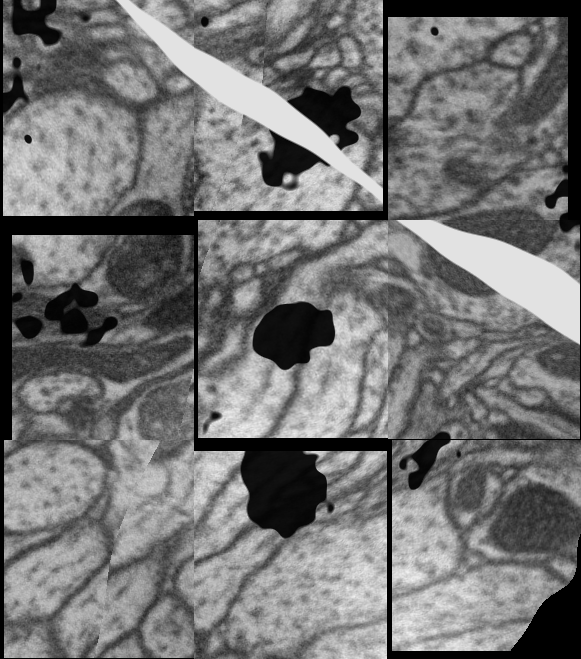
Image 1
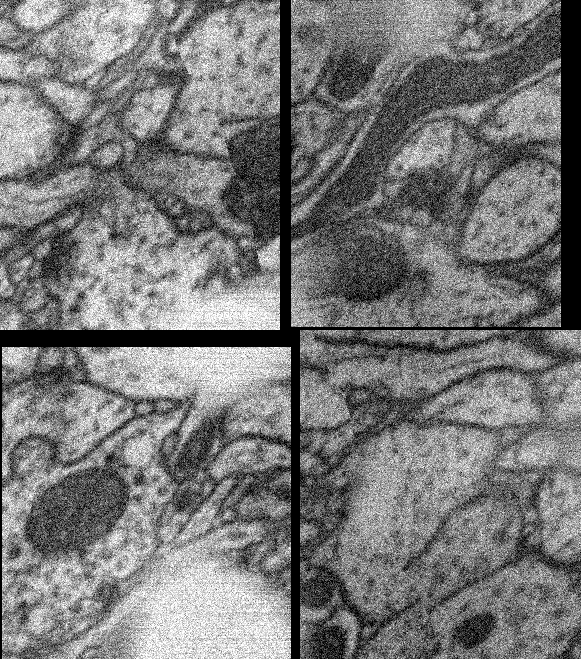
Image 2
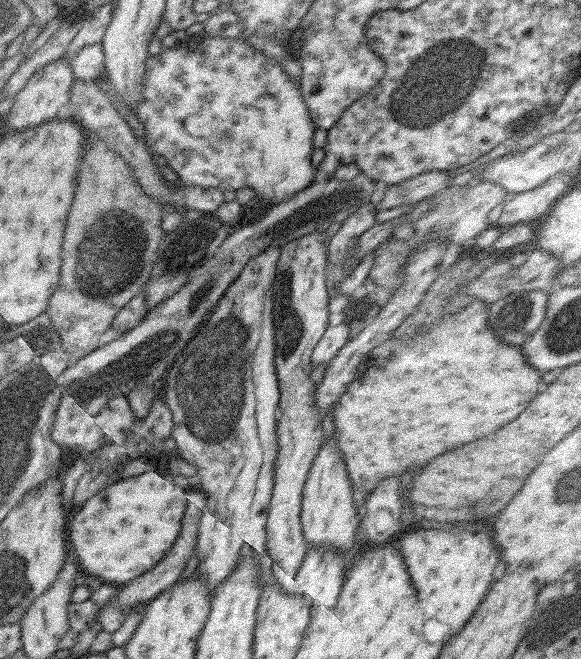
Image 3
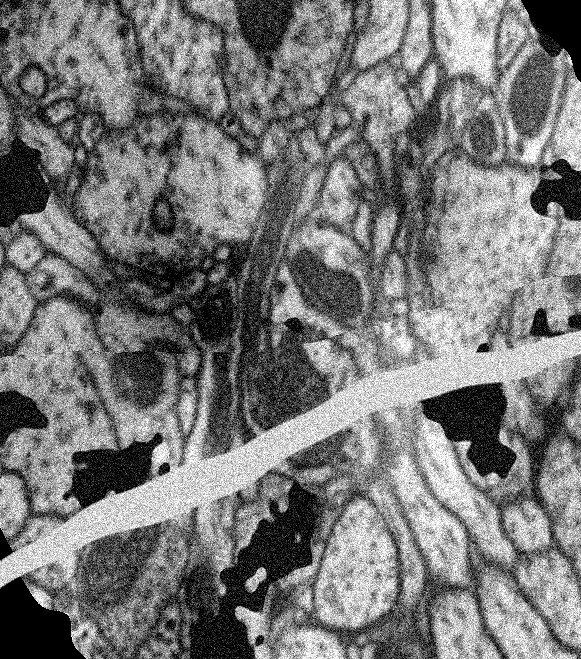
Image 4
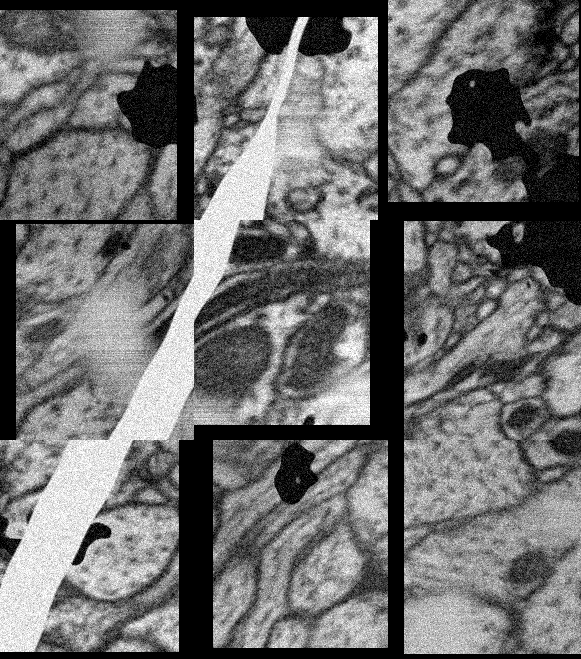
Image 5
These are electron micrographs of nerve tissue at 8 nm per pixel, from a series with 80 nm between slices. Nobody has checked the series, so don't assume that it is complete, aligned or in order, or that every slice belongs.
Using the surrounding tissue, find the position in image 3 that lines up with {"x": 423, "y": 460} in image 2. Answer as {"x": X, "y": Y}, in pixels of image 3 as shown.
{"x": 383, "y": 428}

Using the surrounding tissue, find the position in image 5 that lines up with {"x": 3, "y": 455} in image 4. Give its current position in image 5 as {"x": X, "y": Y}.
{"x": 1, "y": 211}

